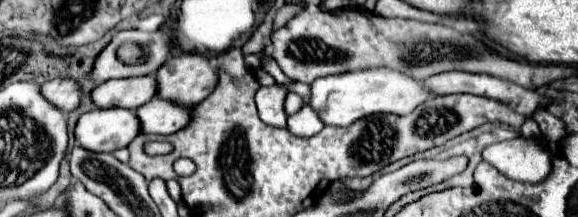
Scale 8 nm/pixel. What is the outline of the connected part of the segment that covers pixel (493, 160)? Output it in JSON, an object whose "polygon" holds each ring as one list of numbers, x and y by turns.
{"polygon":[[516,137,510,141,488,145,482,151,482,159,510,179,540,183,552,169,552,151,556,151,556,145,552,143]]}

